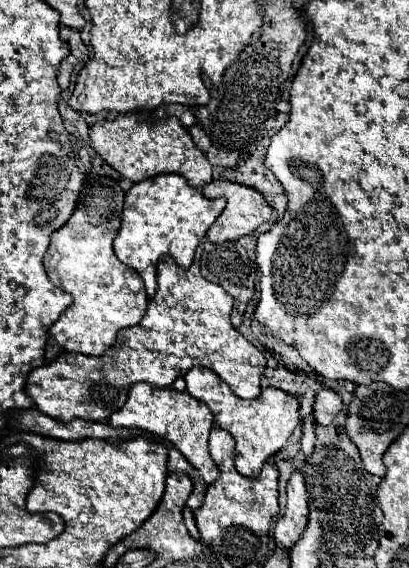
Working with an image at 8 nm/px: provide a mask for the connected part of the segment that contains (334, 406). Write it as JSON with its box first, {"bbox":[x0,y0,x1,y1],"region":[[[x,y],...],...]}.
{"bbox":[315,388,341,426],"region":[[[331,388],[319,390],[315,396],[315,422],[327,426],[339,412],[341,412],[341,396]]]}

